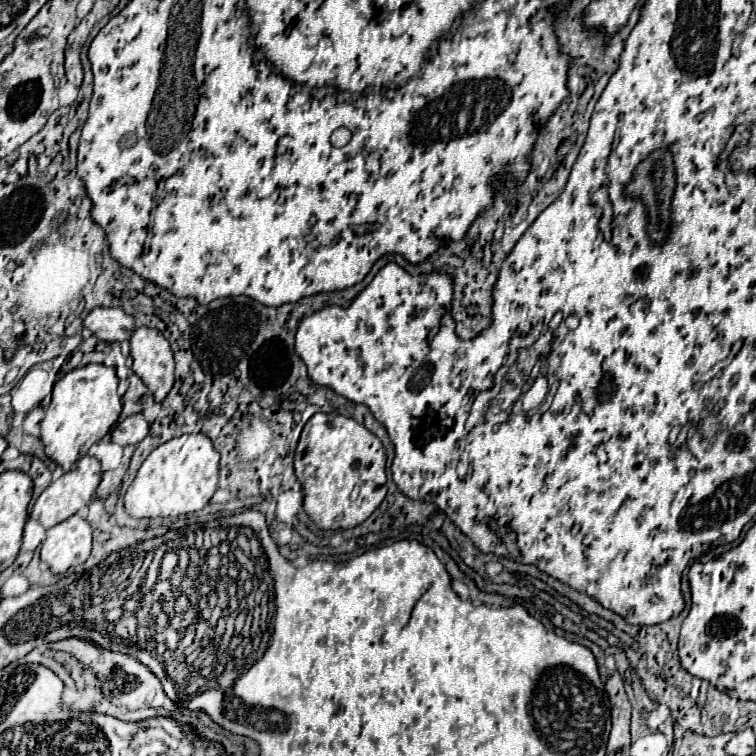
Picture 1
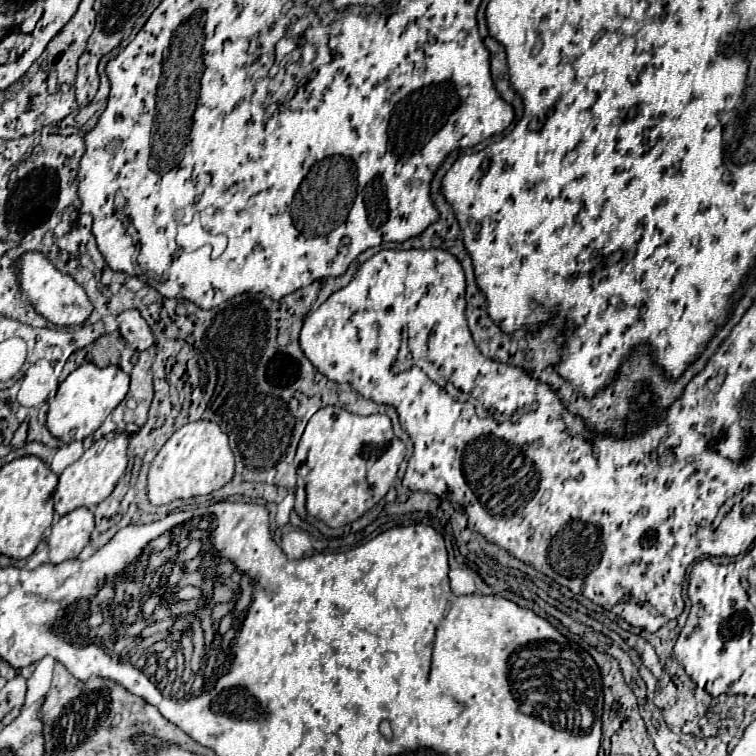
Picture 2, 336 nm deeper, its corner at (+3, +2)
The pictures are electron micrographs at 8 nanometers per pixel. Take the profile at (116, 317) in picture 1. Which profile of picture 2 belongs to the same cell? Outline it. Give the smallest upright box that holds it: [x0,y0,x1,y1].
[17,251,93,327]

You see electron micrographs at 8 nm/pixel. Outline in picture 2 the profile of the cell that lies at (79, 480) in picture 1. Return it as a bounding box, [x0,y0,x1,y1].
[53,431,129,517]

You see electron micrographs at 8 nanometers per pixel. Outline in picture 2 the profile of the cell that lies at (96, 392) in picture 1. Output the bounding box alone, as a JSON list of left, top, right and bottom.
[47,363,129,443]

